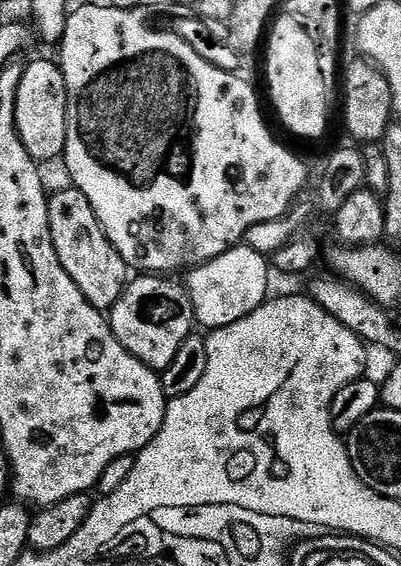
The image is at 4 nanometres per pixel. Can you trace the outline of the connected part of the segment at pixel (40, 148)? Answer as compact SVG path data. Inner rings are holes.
M30 62L16 96L16 128L24 148L39 162L61 159L66 153L66 85L62 67L54 62Z

